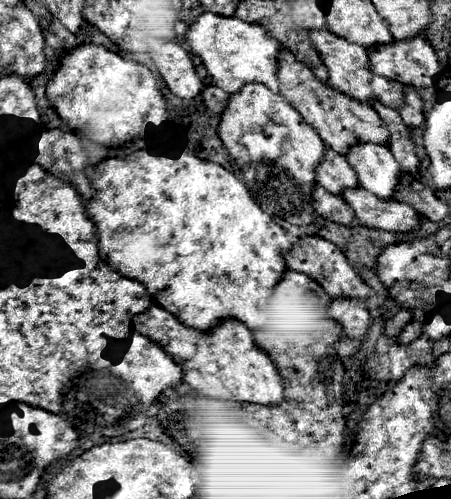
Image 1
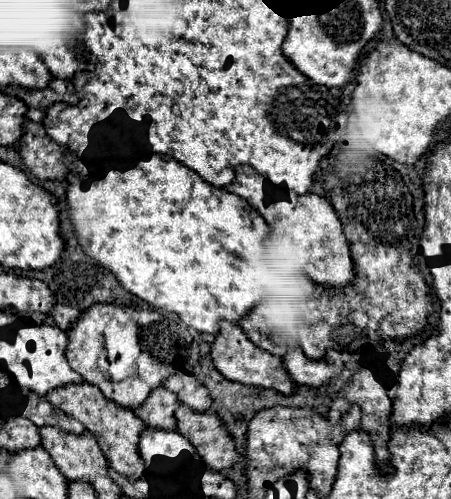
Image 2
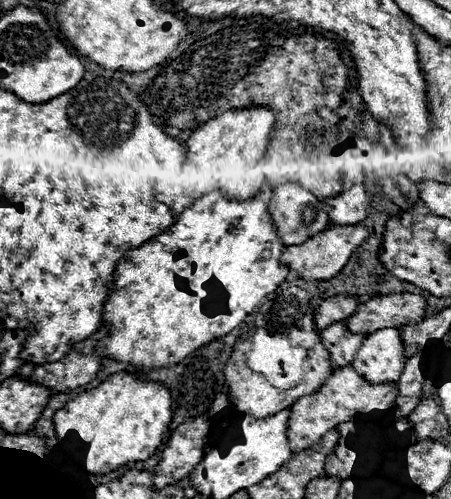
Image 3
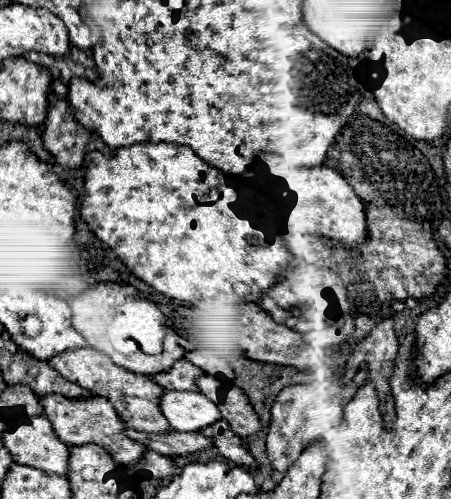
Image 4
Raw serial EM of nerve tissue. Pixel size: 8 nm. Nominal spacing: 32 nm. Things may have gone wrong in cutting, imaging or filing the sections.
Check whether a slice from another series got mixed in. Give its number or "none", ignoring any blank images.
none

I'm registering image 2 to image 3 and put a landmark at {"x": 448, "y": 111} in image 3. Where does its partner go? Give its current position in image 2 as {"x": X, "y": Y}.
{"x": 444, "y": 432}

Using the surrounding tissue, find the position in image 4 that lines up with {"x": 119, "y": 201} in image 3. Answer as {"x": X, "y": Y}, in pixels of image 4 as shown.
{"x": 236, "y": 126}

